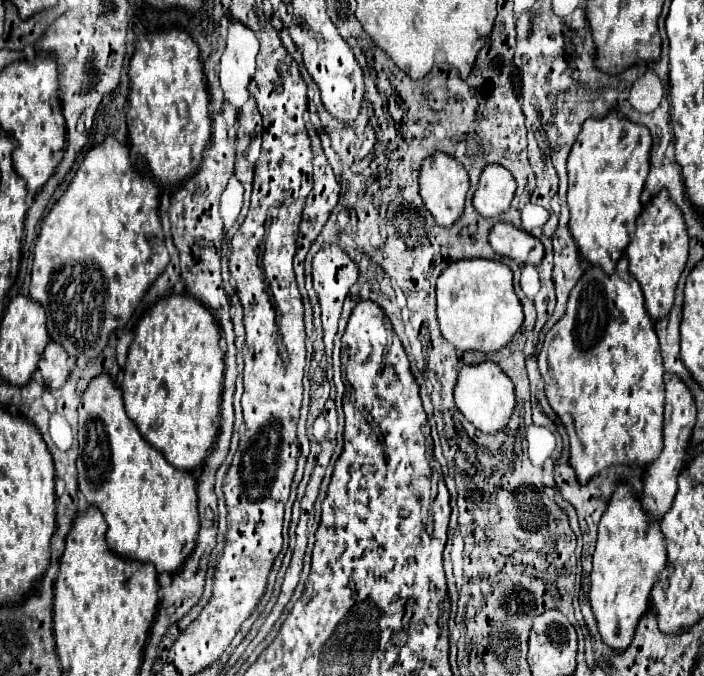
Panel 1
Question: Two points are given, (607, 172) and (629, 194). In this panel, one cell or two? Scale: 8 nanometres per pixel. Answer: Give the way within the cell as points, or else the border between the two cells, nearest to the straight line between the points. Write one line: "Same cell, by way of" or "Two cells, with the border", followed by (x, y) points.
Same cell, by way of (635, 183)

